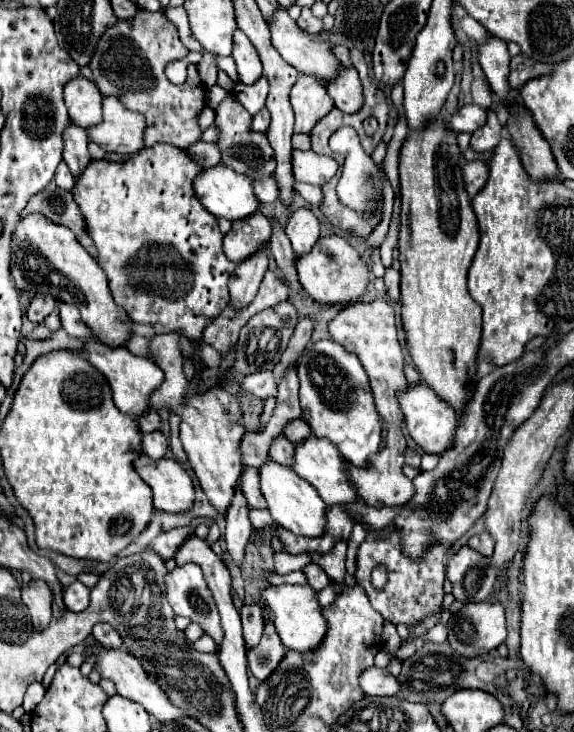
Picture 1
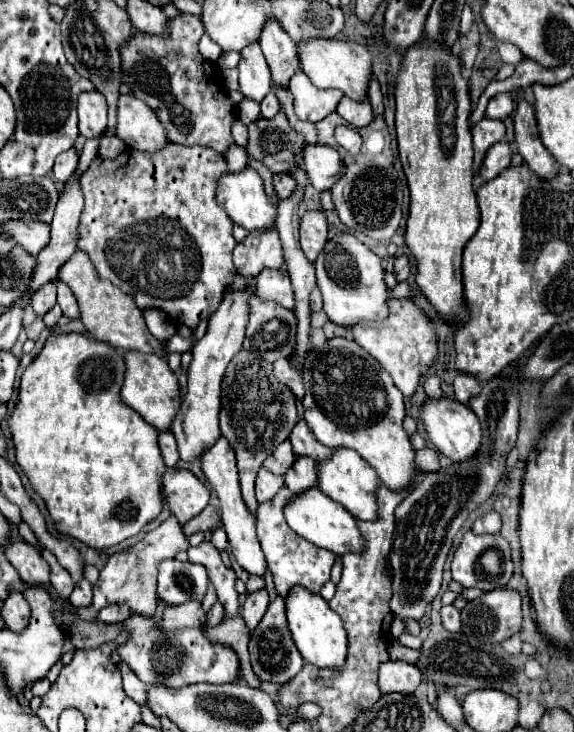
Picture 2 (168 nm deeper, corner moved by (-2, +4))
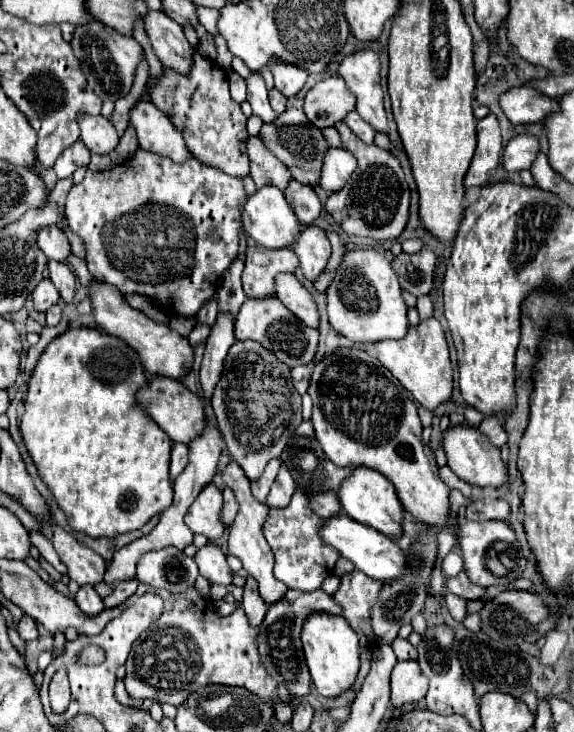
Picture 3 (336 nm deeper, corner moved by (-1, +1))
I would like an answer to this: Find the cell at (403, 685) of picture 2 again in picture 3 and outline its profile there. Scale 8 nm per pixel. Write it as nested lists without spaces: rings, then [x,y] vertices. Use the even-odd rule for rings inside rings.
[[[401,660],[391,674],[391,704],[403,706],[407,702],[421,702],[427,694],[427,676],[419,670],[415,660]]]

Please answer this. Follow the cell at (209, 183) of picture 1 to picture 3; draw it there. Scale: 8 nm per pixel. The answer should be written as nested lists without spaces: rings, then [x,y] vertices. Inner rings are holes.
[[[265,186],[247,198],[243,206],[243,228],[259,246],[273,248],[273,250],[289,248],[295,242],[297,234],[301,232],[301,224],[295,218],[295,212],[287,204],[283,192],[275,186]]]

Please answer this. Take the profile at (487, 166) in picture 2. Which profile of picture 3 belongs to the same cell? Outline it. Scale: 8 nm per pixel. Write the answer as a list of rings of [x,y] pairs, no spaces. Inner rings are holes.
[[[521,134],[515,136],[503,150],[503,166],[507,172],[521,172],[529,170],[531,164],[535,162],[541,146],[537,136],[533,134]]]

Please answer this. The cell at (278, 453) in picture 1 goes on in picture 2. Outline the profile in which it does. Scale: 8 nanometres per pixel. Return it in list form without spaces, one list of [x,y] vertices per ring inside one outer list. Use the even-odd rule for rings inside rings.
[[[296,459],[284,475],[286,487],[294,493],[302,493],[316,485],[316,463],[312,459]]]

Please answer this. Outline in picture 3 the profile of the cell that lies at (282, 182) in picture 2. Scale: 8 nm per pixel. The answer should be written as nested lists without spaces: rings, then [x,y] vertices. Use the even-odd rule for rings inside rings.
[[[295,180],[295,182],[289,184],[289,188],[285,192],[285,198],[287,198],[289,206],[293,208],[293,212],[297,214],[301,224],[309,226],[309,224],[313,224],[319,218],[323,206],[321,206],[321,200],[317,198],[313,188],[309,188],[305,184],[299,184]]]

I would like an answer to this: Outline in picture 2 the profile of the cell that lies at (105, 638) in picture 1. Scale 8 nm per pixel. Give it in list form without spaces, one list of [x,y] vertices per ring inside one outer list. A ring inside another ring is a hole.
[[[108,605],[98,613],[100,623],[124,623],[130,617],[130,611],[126,605]]]

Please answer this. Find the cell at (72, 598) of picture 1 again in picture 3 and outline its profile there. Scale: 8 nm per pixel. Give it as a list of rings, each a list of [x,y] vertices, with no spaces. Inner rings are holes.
[[[81,586],[79,592],[75,594],[75,602],[87,616],[95,616],[105,608],[101,596],[93,590],[93,586]]]

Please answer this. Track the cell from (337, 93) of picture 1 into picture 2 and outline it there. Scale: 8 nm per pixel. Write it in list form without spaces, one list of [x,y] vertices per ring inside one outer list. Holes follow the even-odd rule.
[[[342,97],[342,101],[338,103],[338,115],[344,117],[350,125],[354,127],[364,127],[372,121],[372,105],[370,105],[370,99],[362,99],[362,101],[354,101],[354,99],[348,99],[348,97]]]

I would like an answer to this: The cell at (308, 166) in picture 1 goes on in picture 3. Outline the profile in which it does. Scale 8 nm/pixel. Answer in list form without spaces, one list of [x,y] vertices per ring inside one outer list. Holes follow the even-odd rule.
[[[329,148],[325,154],[325,164],[323,164],[323,174],[319,186],[325,190],[341,190],[347,184],[347,178],[355,172],[355,156],[349,150],[343,148]]]

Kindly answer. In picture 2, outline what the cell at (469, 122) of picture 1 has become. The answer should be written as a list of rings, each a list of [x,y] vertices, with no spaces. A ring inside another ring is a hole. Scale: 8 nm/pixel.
[[[498,93],[496,97],[492,97],[488,101],[486,107],[486,117],[488,119],[504,119],[514,111],[514,103],[512,103],[512,95],[510,93]]]

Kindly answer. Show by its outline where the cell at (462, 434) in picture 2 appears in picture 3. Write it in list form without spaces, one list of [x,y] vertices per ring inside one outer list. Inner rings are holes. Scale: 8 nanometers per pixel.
[[[467,424],[449,428],[445,432],[445,436],[443,436],[443,448],[445,448],[447,460],[449,460],[449,468],[461,480],[465,480],[465,482],[469,482],[473,486],[479,486],[479,488],[485,488],[485,486],[501,488],[501,486],[509,484],[509,472],[507,472],[505,464],[501,466],[499,448],[495,448],[493,444],[489,444],[489,440],[477,428],[471,428]]]

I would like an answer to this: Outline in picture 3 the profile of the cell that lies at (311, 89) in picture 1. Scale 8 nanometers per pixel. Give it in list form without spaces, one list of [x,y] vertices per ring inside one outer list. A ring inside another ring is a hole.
[[[329,76],[307,92],[303,110],[315,126],[329,128],[355,110],[355,94],[347,90],[343,78]]]

